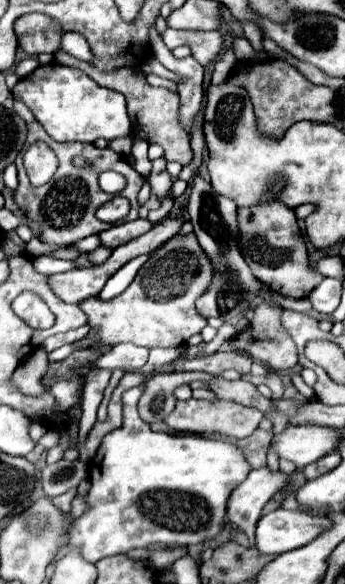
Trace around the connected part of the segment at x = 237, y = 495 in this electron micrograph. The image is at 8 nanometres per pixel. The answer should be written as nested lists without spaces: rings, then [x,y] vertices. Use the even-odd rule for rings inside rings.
[[[265,466],[259,470],[251,470],[249,476],[231,492],[231,498],[227,502],[227,524],[245,532],[251,548],[255,548],[255,529],[263,506],[279,488],[283,488],[287,478],[287,474],[273,474]]]

